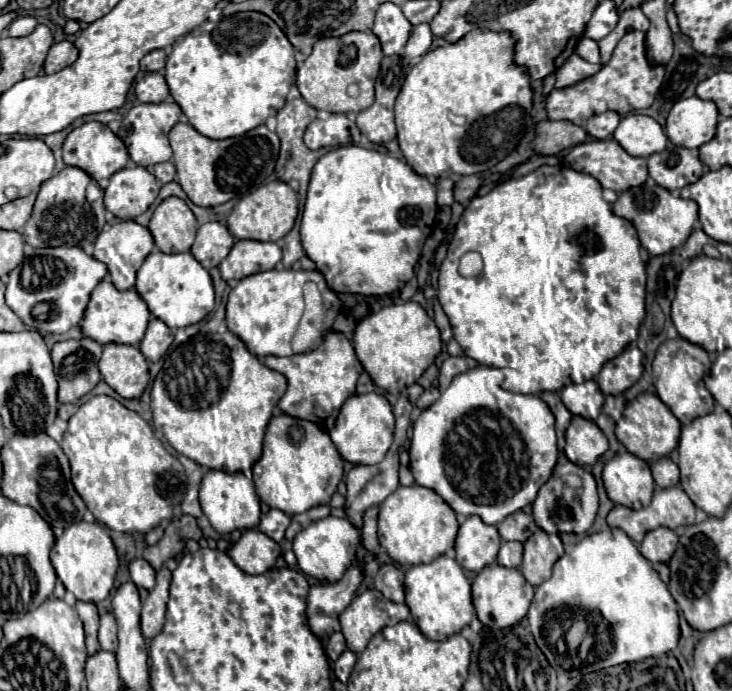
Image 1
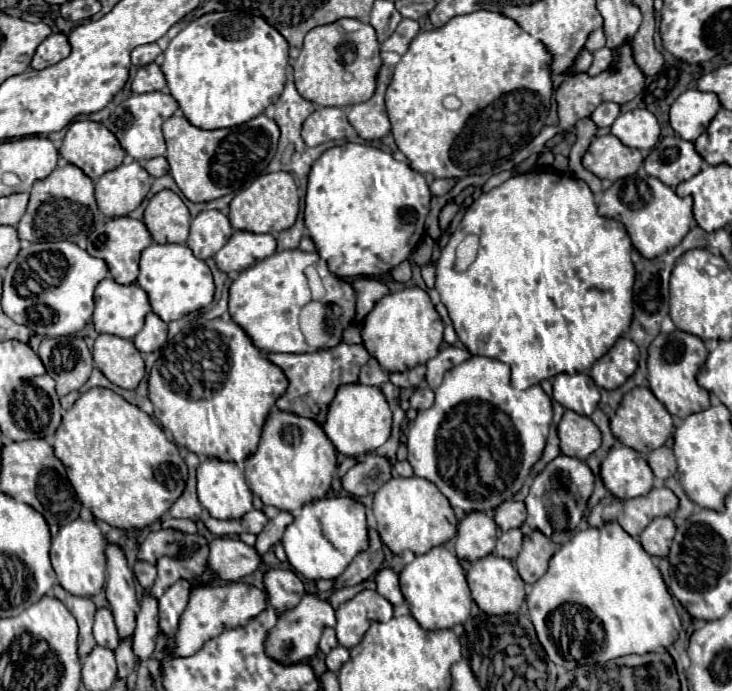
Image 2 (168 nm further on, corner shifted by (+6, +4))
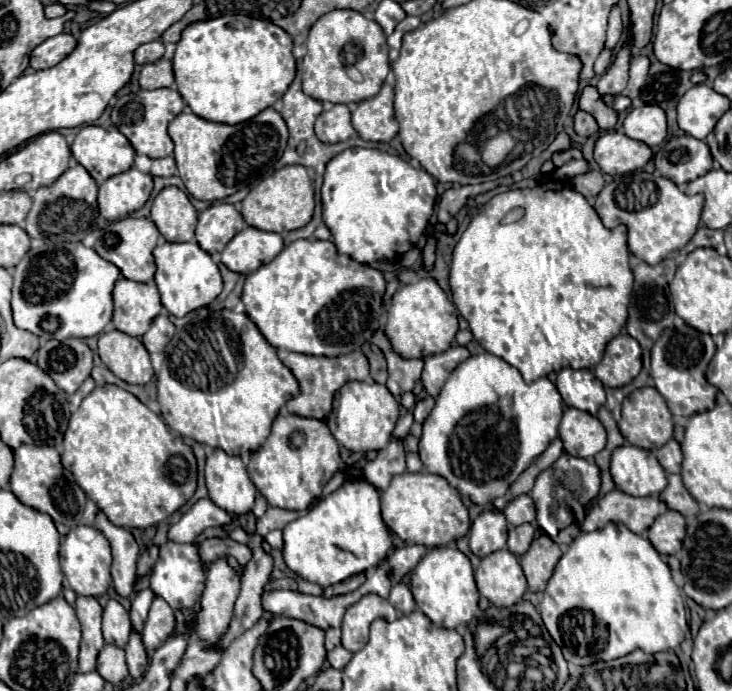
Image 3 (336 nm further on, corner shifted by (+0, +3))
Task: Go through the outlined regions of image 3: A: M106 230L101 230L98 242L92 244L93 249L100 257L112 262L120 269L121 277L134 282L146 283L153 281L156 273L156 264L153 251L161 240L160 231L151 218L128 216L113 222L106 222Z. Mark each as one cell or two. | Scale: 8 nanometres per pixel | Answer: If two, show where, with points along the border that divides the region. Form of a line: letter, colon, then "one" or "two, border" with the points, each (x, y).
A: one

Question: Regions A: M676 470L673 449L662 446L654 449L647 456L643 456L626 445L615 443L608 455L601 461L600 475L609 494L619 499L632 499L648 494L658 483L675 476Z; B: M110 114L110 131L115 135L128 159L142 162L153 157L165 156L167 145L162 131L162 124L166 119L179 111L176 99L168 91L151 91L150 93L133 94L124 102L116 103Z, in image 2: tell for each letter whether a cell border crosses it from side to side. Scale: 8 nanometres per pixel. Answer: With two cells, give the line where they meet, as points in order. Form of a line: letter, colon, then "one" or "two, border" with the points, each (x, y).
A: two, border (645, 456), (644, 458), (658, 482)
B: one

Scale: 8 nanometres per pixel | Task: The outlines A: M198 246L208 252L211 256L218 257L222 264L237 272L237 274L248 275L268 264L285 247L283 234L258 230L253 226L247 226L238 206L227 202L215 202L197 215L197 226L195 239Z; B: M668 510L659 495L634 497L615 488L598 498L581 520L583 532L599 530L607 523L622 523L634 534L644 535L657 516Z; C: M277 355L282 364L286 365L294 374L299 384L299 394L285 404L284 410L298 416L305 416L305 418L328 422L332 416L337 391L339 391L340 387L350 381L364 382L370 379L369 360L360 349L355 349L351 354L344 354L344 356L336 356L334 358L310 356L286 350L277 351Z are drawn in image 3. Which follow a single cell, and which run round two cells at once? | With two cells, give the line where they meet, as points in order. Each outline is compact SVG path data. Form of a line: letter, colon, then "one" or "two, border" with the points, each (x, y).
A: two, border (247, 227), (238, 231), (226, 243), (219, 256)
B: one
C: one

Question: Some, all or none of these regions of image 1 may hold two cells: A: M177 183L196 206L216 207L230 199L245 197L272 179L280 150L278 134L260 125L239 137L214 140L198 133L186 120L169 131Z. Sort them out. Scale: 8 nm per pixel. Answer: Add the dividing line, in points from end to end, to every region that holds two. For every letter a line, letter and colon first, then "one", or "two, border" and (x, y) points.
A: one

